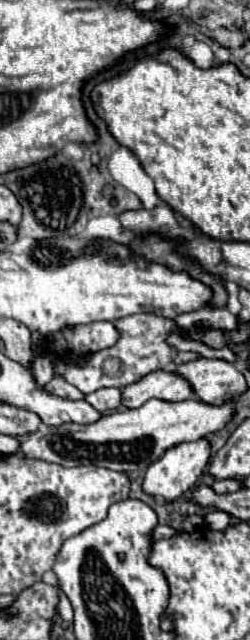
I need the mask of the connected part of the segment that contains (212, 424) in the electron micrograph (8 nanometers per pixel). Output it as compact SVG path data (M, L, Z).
M149 399L139 409L109 413L97 419L97 423L89 425L79 425L79 423L63 423L61 427L43 425L35 433L29 433L19 441L21 443L19 453L25 455L27 459L41 459L63 467L99 465L113 471L129 473L137 469L147 469L173 445L185 441L197 441L207 433L223 429L231 417L233 417L233 403L213 407L197 399L179 401L179 403Z

